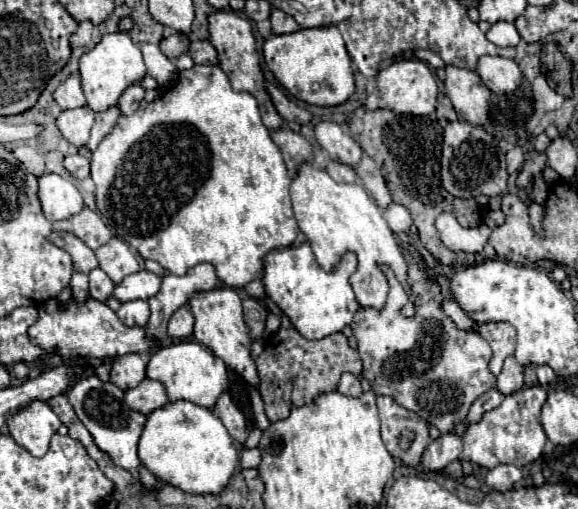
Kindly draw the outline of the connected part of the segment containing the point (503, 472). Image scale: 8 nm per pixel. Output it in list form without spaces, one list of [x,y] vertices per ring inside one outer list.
[[[497,465],[495,469],[487,471],[485,475],[485,483],[489,485],[489,489],[493,491],[509,491],[513,489],[513,485],[521,479],[521,469],[515,465]]]

